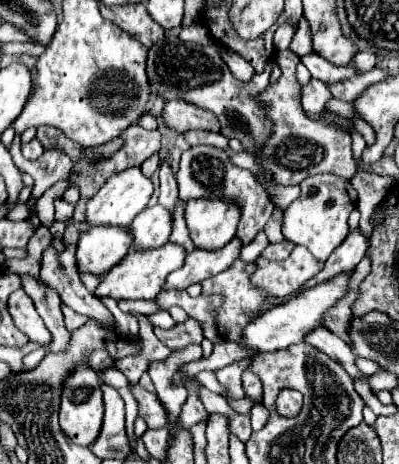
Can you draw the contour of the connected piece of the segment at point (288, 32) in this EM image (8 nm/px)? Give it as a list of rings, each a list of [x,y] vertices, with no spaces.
[[[282,23],[278,29],[276,29],[276,33],[274,33],[274,45],[276,45],[276,49],[278,51],[282,51],[282,49],[286,49],[288,45],[290,45],[290,41],[292,41],[292,37],[294,37],[294,27],[290,25],[290,23]]]

